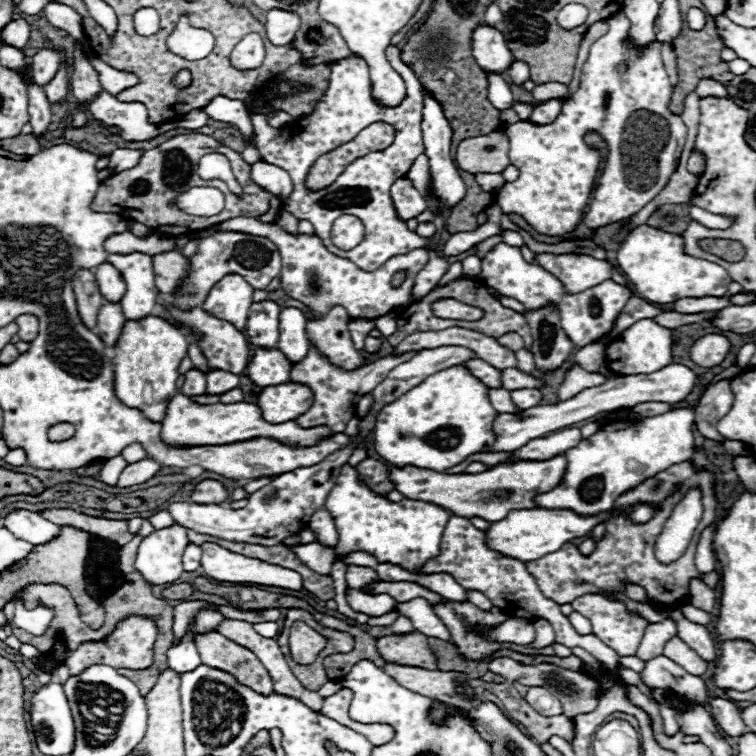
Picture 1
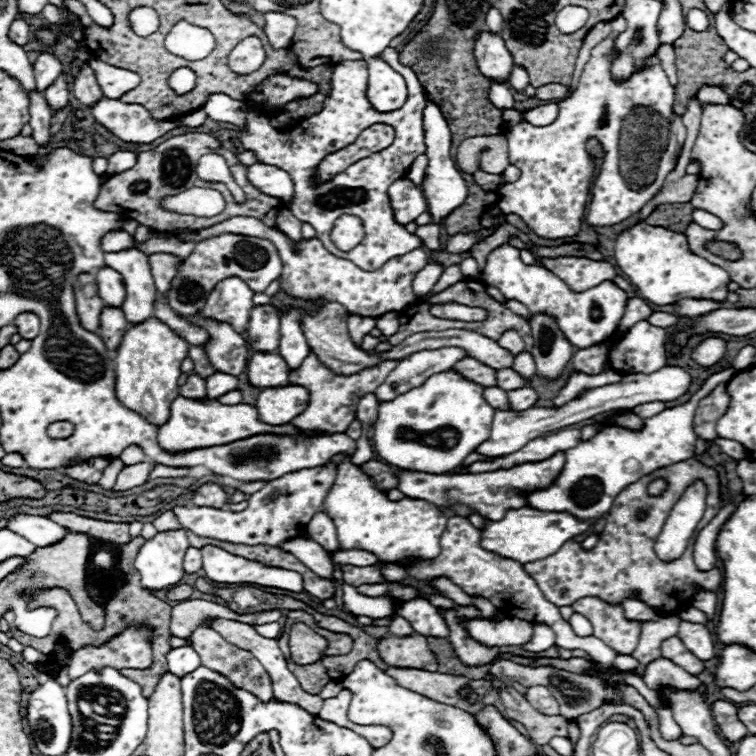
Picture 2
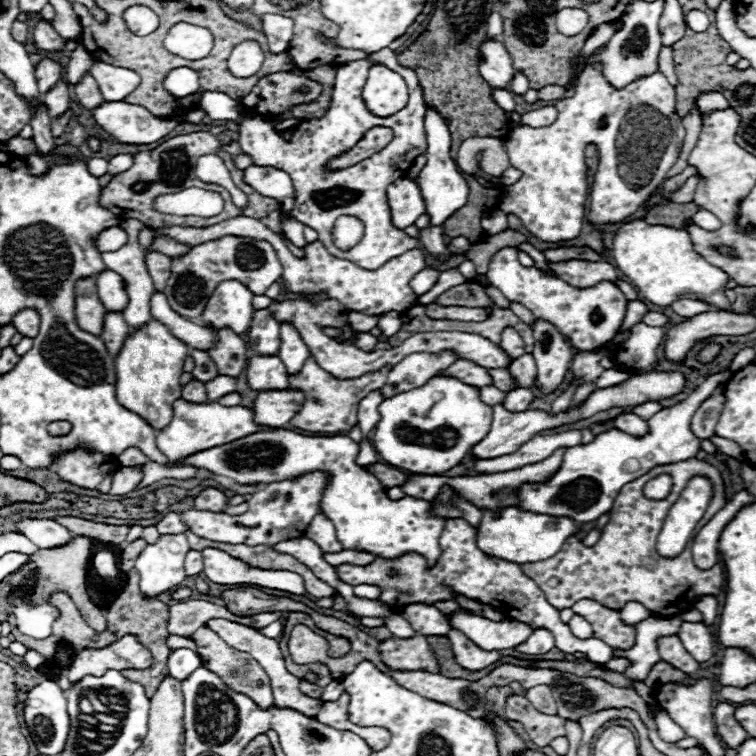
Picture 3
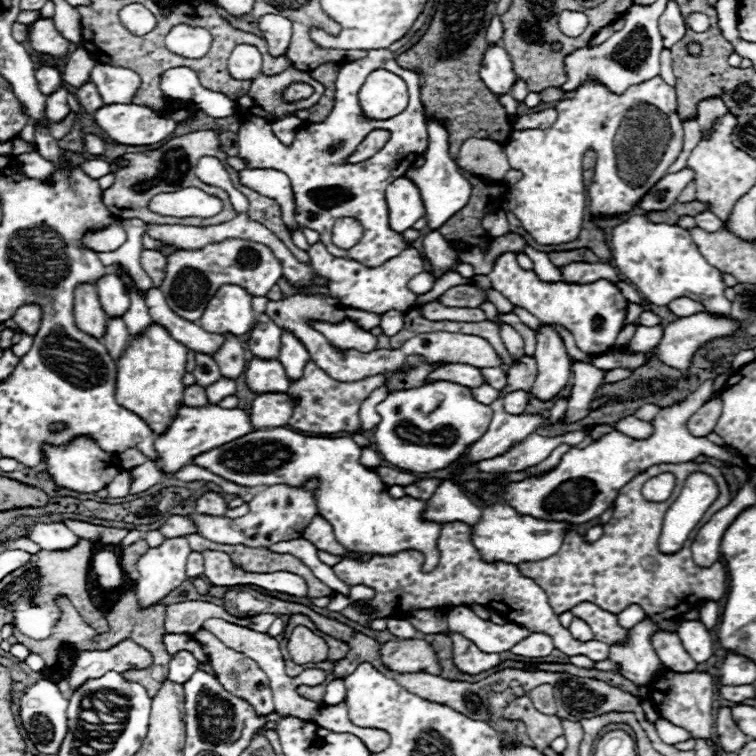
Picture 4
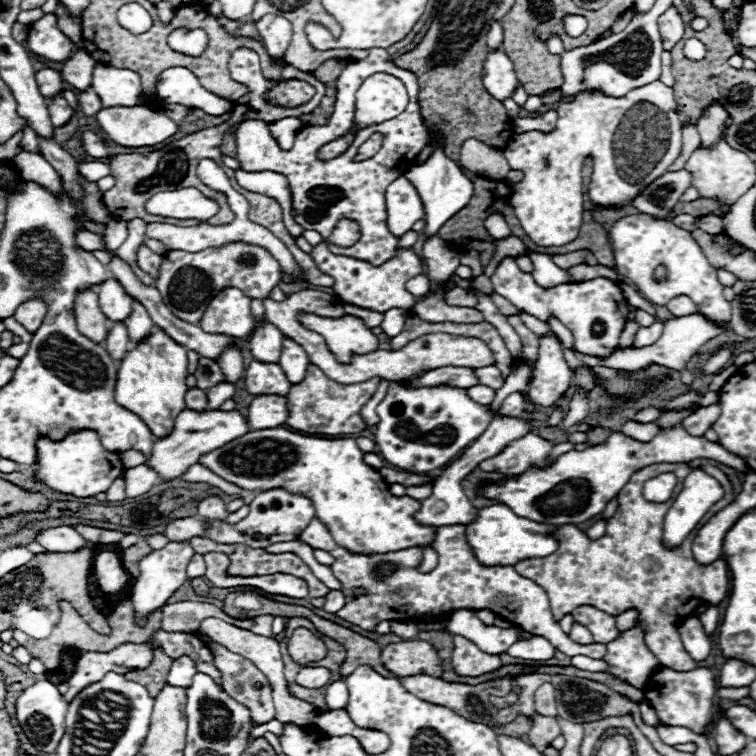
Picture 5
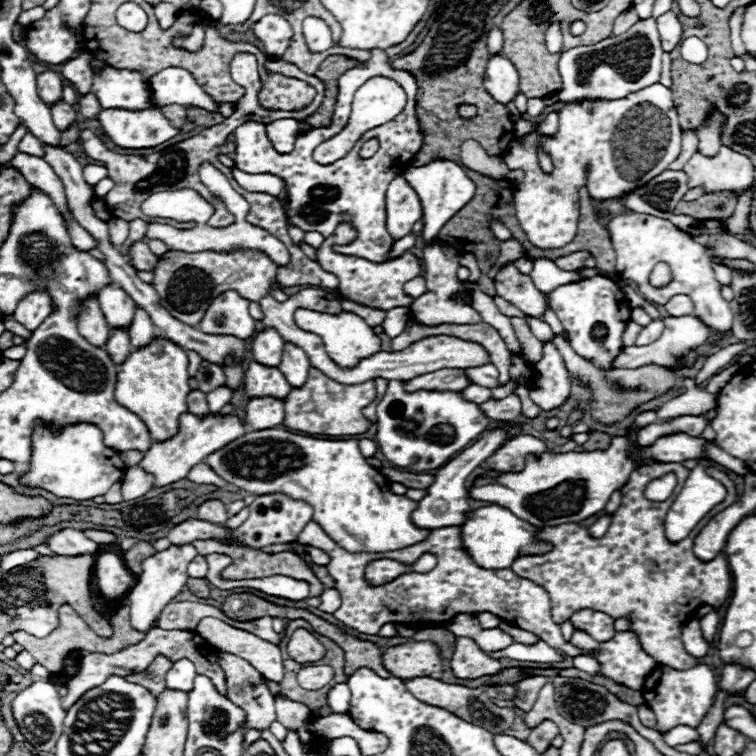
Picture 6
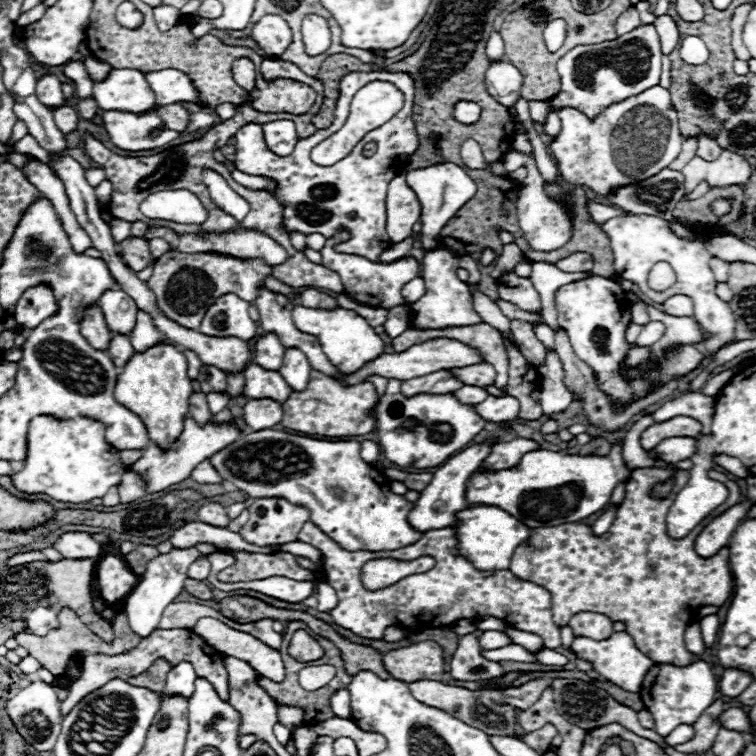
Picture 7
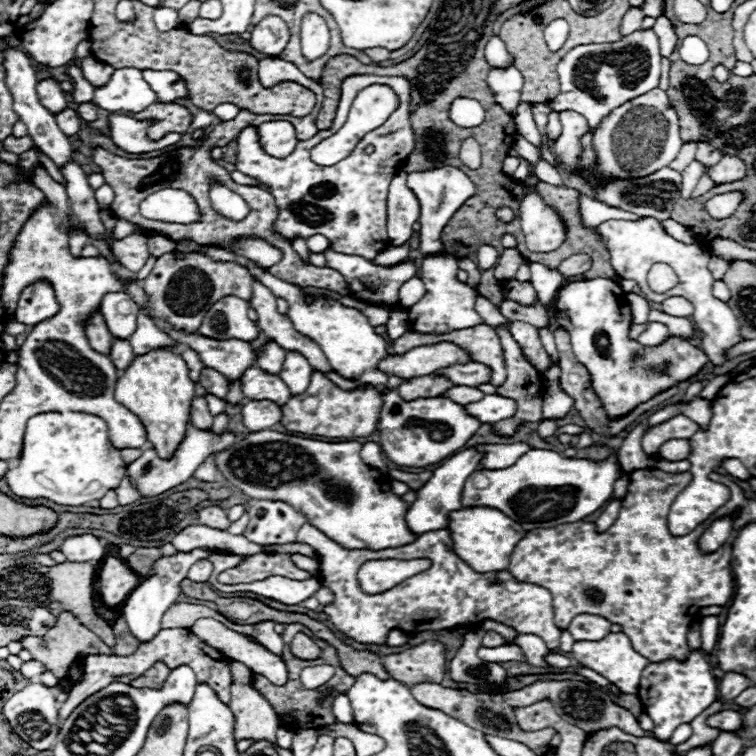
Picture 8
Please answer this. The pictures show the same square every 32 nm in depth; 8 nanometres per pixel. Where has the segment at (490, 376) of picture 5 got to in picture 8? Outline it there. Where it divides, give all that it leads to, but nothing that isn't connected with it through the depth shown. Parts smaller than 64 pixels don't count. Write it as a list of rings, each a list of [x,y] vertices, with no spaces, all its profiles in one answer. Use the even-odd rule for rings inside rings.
[[[458,364],[458,366],[448,366],[448,368],[440,368],[436,370],[444,376],[448,376],[454,384],[468,384],[468,386],[480,386],[490,382],[490,370],[486,364]]]

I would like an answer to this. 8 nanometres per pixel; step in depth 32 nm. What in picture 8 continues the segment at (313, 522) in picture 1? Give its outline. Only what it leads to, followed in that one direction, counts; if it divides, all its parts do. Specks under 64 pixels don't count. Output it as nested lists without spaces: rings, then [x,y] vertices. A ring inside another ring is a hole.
[[[308,522],[300,528],[296,540],[310,544],[318,552],[320,582],[334,592],[334,604],[324,608],[324,614],[330,616],[332,624],[340,632],[360,644],[386,644],[386,634],[390,628],[398,628],[406,634],[418,634],[422,630],[452,630],[460,624],[478,626],[482,620],[492,618],[522,634],[540,636],[546,642],[548,650],[556,650],[560,646],[560,630],[554,624],[552,594],[538,584],[516,580],[508,570],[490,574],[474,572],[460,556],[456,556],[448,528],[426,532],[416,542],[392,550],[346,550]],[[386,558],[430,558],[432,568],[422,574],[414,574],[412,578],[406,578],[404,582],[386,592],[362,592],[356,578],[360,566],[368,560]]]

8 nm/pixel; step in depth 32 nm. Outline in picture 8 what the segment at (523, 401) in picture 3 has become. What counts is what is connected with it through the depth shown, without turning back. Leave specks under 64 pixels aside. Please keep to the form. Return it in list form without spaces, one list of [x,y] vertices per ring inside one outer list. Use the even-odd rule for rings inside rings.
[[[486,394],[484,400],[480,402],[472,402],[464,406],[472,416],[476,416],[478,420],[482,420],[484,424],[494,424],[500,422],[504,418],[512,418],[516,414],[516,400],[512,398],[504,398],[504,396],[496,396],[496,394]]]

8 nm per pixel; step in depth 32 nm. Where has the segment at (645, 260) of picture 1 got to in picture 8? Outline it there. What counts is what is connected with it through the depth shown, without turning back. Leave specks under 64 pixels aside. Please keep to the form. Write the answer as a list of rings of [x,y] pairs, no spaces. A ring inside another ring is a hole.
[[[650,216],[642,218],[642,220],[608,220],[598,226],[598,232],[602,236],[606,236],[606,246],[610,250],[612,268],[616,270],[616,274],[626,280],[636,280],[646,300],[664,302],[670,296],[684,296],[692,302],[692,306],[694,306],[692,318],[694,318],[698,332],[702,334],[700,342],[702,342],[706,356],[716,366],[724,364],[724,360],[720,356],[722,350],[738,344],[742,338],[738,336],[738,320],[736,320],[734,312],[728,308],[726,302],[714,298],[714,294],[712,294],[714,278],[712,278],[712,272],[708,270],[710,254],[706,252],[706,248],[700,242],[684,244],[684,242],[674,240],[670,234],[666,234],[662,222],[656,218],[650,218]],[[654,260],[662,260],[662,262],[670,264],[678,276],[678,284],[664,294],[652,292],[646,284],[646,276],[648,276]]]

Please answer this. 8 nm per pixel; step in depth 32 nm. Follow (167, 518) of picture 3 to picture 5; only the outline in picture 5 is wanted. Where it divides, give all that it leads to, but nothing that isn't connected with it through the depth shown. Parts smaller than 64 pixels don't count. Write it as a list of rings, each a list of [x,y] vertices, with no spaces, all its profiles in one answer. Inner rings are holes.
[[[174,518],[166,526],[164,536],[168,540],[190,540],[192,536],[204,536],[204,528],[196,518]]]

